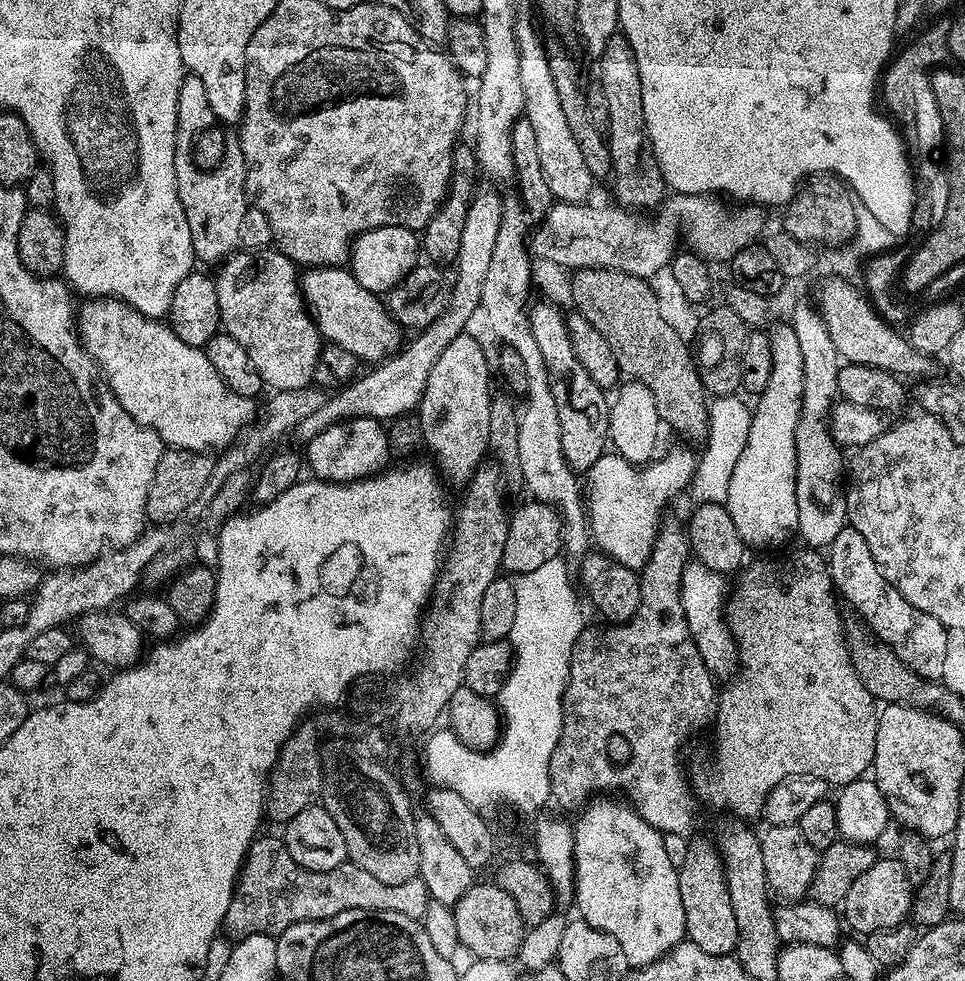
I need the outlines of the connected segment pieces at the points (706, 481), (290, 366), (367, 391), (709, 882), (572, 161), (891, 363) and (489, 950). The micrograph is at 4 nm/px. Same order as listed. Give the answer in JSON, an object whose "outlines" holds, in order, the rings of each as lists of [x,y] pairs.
{"outlines":[[[[719,396],[709,403],[708,436],[704,441],[706,452],[699,455],[697,468],[690,485],[696,504],[724,504],[728,499],[730,477],[745,449],[747,427],[751,420],[751,409],[740,400],[741,397]]],[[[240,250],[223,261],[218,271],[214,279],[223,331],[246,350],[265,385],[278,392],[309,387],[322,337],[304,303],[298,265],[279,250]]],[[[488,188],[485,192],[480,190],[473,195],[472,202],[468,205],[466,226],[462,229],[462,246],[454,261],[456,285],[452,288],[452,297],[449,300],[447,297],[446,307],[436,319],[419,329],[409,344],[407,341],[391,358],[377,363],[373,372],[357,377],[340,391],[329,395],[322,407],[296,424],[290,433],[291,439],[301,440],[301,445],[307,446],[315,436],[322,434],[332,424],[339,424],[341,420],[352,420],[355,416],[361,416],[391,422],[397,416],[415,413],[419,409],[426,382],[430,378],[430,370],[434,370],[434,362],[442,358],[446,346],[450,346],[454,338],[465,335],[467,328],[464,327],[467,326],[468,319],[475,312],[477,315],[482,296],[482,282],[486,282],[486,270],[490,270],[490,258],[494,254],[494,242],[498,238],[498,226],[503,216],[502,198],[492,189]]],[[[689,847],[686,860],[678,871],[687,939],[702,950],[706,950],[706,954],[733,955],[738,942],[738,922],[734,922],[734,910],[730,906],[730,890],[724,877],[724,865],[719,851],[715,847]]],[[[520,18],[516,22],[516,45],[518,46],[518,74],[522,82],[522,98],[524,99],[523,119],[530,122],[530,127],[534,130],[538,141],[542,174],[546,174],[546,182],[557,201],[583,205],[592,192],[594,179],[590,170],[586,168],[577,139],[574,138],[573,131],[566,122],[561,99],[558,98],[553,75],[550,74],[545,41],[540,41],[534,25],[527,24],[524,18]]],[[[831,278],[824,284],[824,289],[820,292],[818,307],[826,322],[826,330],[830,330],[830,338],[834,341],[834,346],[838,350],[841,361],[849,364],[870,365],[878,369],[884,369],[893,376],[912,376],[914,378],[924,378],[920,380],[934,380],[940,372],[938,360],[933,356],[918,351],[911,345],[909,339],[902,333],[898,334],[879,312],[872,307],[872,303],[859,289],[850,284],[844,278]]],[[[473,882],[470,890],[462,894],[462,898],[452,908],[454,927],[458,930],[460,947],[477,960],[511,961],[519,953],[524,943],[526,926],[522,922],[522,914],[518,914],[518,906],[514,906],[514,898],[496,882],[480,884]]]]}

